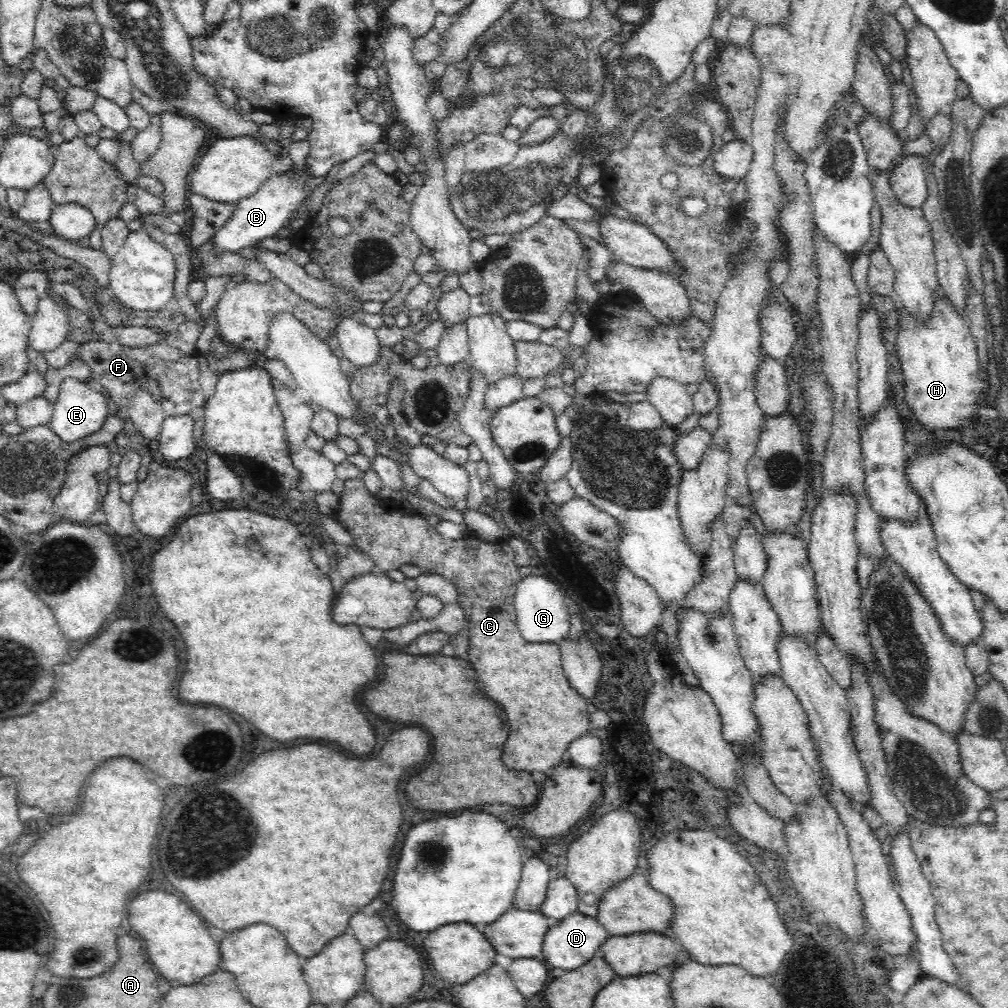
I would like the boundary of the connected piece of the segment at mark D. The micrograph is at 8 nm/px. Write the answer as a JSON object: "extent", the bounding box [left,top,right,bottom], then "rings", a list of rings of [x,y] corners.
{"extent":[542,910,608,970],"rings":[[[577,910],[566,915],[564,919],[551,924],[543,938],[542,956],[552,968],[560,970],[576,970],[594,958],[594,952],[606,942],[608,934],[600,921]]]}

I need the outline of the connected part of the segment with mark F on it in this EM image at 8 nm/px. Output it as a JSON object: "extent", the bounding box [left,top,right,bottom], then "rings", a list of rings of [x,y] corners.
{"extent":[45,275,229,416],"rings":[[[222,275],[205,278],[206,294],[200,302],[194,303],[201,318],[197,322],[188,319],[180,325],[171,324],[164,329],[161,340],[151,346],[129,348],[116,342],[108,343],[100,342],[100,340],[76,345],[66,340],[55,350],[46,352],[45,360],[49,368],[58,370],[64,368],[64,365],[70,361],[81,358],[84,363],[88,363],[92,379],[100,383],[110,396],[116,396],[116,405],[123,415],[131,405],[133,395],[138,390],[146,390],[163,408],[166,416],[186,416],[204,404],[198,362],[200,353],[196,349],[196,340],[207,324],[209,312],[214,310],[229,277],[229,275]]]}

